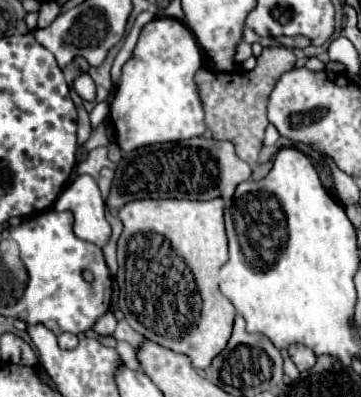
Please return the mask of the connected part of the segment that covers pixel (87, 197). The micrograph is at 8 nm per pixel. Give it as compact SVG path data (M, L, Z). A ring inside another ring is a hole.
M78 176L68 190L64 190L54 202L58 212L72 210L74 234L96 246L104 246L110 238L110 224L104 212L104 200L98 184L92 176Z

